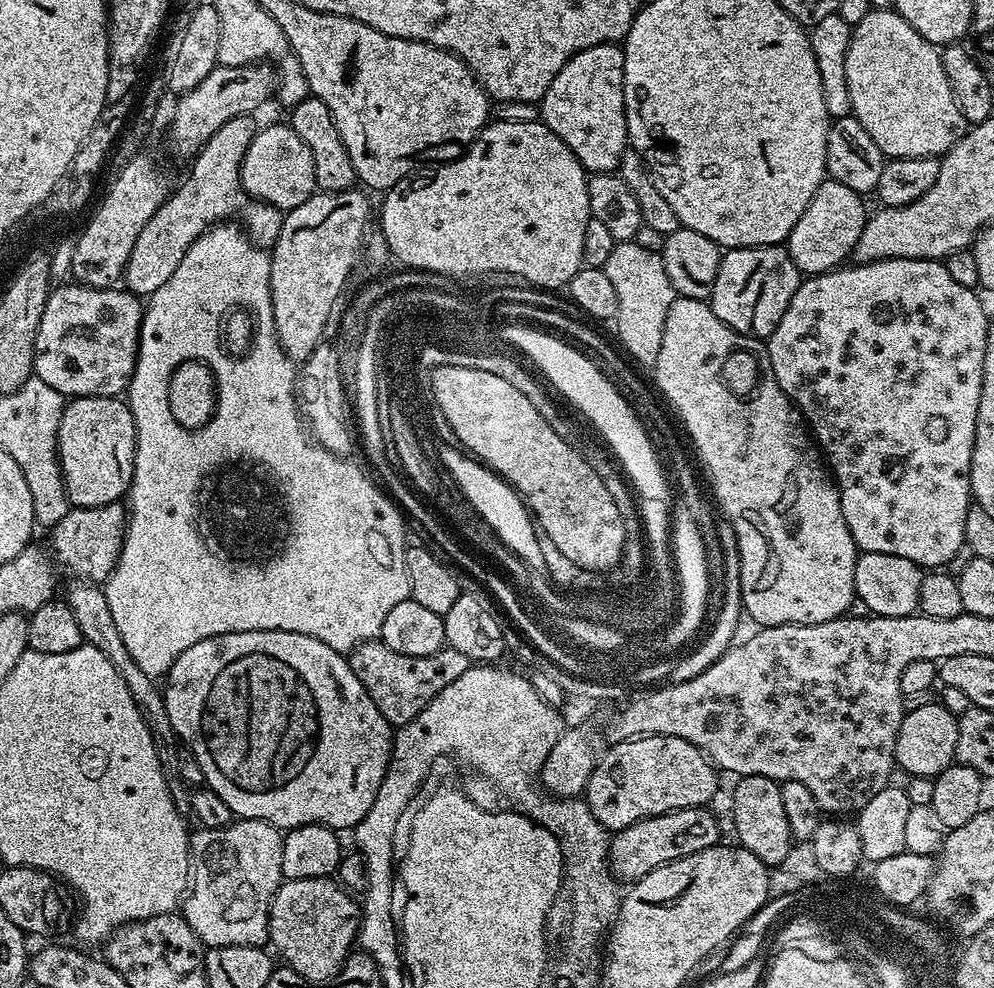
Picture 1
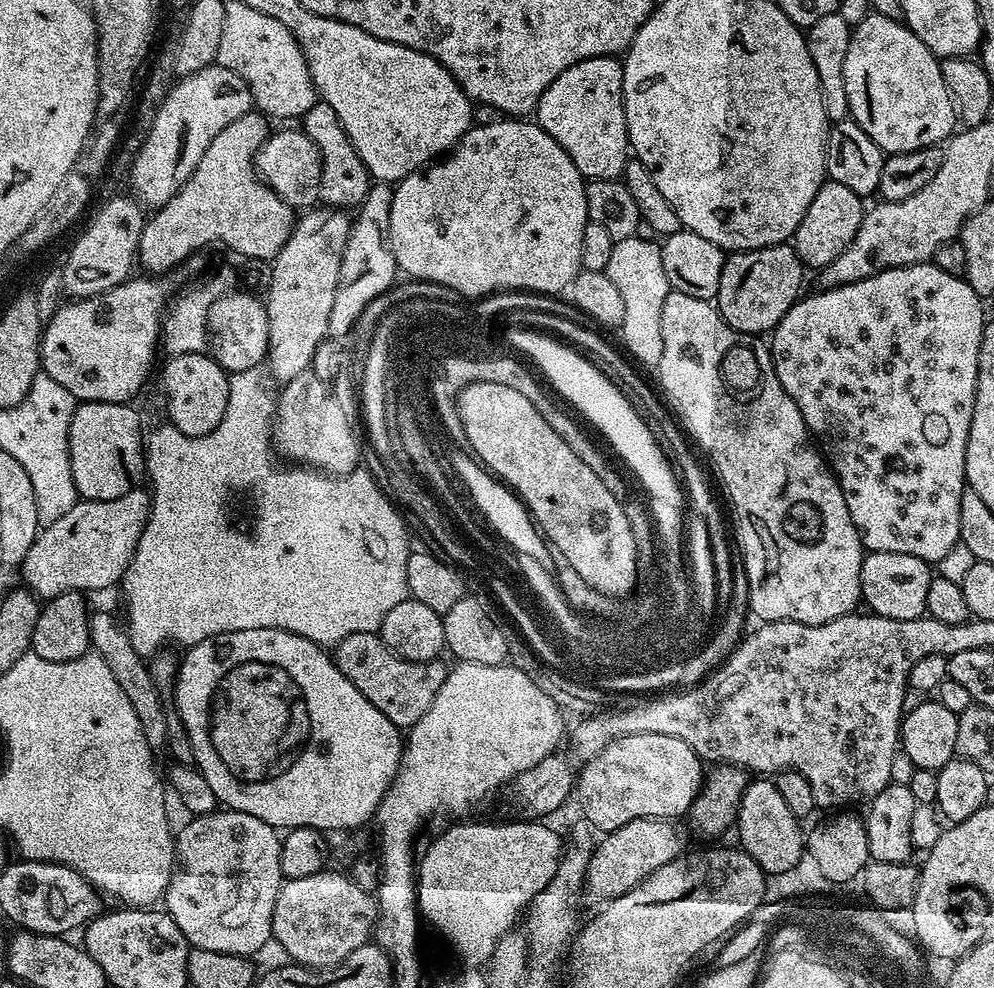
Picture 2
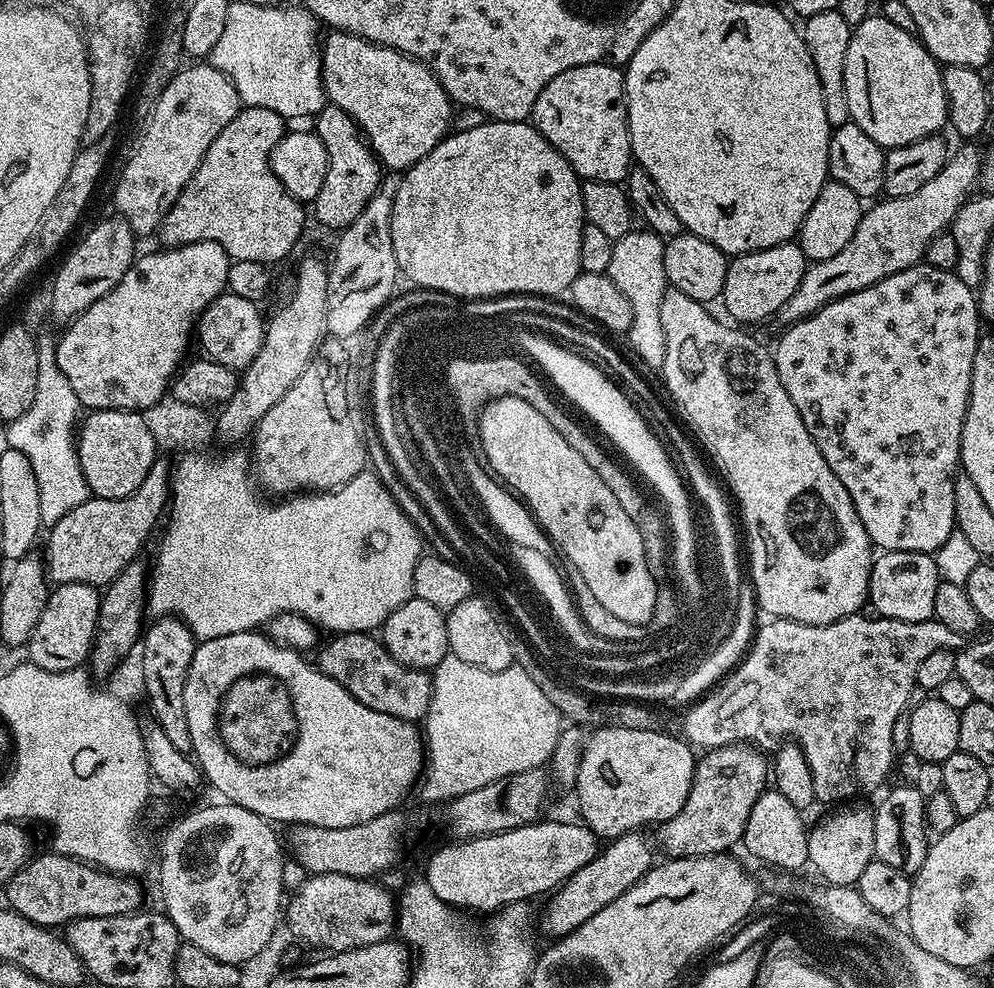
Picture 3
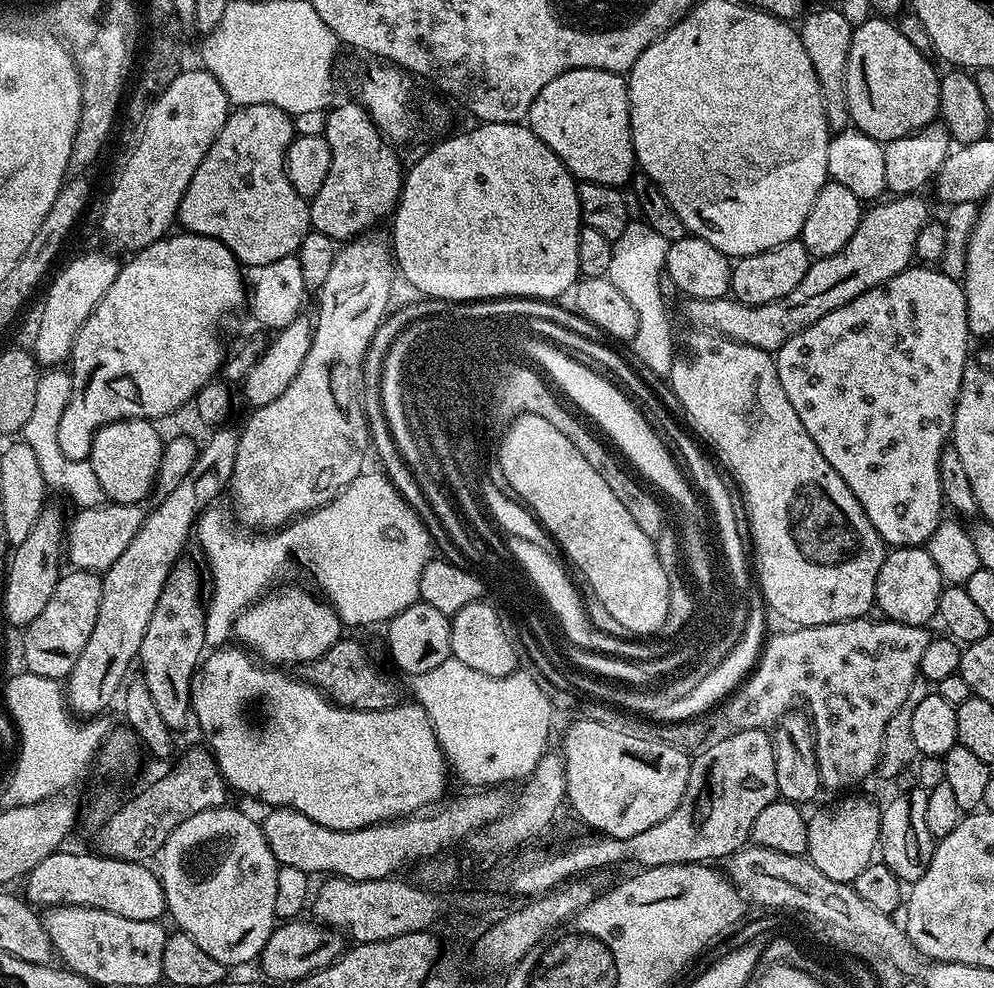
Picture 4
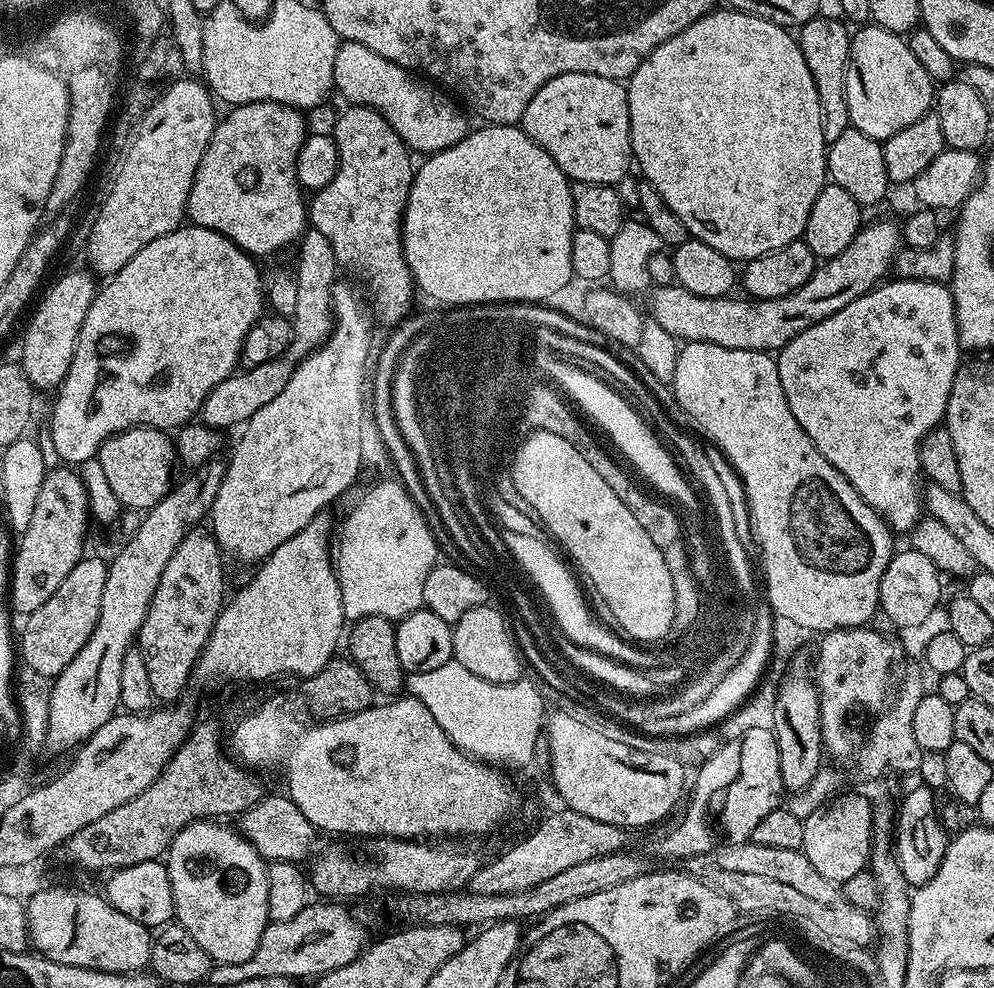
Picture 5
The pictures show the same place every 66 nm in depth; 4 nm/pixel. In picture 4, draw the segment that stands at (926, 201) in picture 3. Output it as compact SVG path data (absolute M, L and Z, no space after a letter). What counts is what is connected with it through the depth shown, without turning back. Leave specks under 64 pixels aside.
M920 194L896 196L888 198L892 200L873 203L869 207L872 209L869 212L867 209L861 215L858 230L854 230L854 238L850 238L850 242L846 242L838 254L813 259L802 282L794 286L786 298L778 298L762 306L743 304L735 298L685 299L685 318L693 324L693 329L715 332L717 336L737 340L763 352L779 352L790 338L814 326L818 318L826 318L830 310L846 306L846 302L858 298L866 290L874 290L874 286L884 284L910 267L916 255L918 234L930 219L928 204L922 197Z

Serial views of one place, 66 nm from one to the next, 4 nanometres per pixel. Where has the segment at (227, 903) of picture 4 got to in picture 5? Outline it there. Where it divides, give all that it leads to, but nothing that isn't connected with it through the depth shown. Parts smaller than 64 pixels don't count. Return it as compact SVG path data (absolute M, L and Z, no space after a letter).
M215 819L196 820L187 824L172 840L166 853L168 877L174 894L175 919L188 931L190 938L206 950L206 954L216 964L246 962L258 941L262 930L270 923L266 906L266 878L268 870L264 857L254 850L254 846L235 827L227 828L227 823Z

